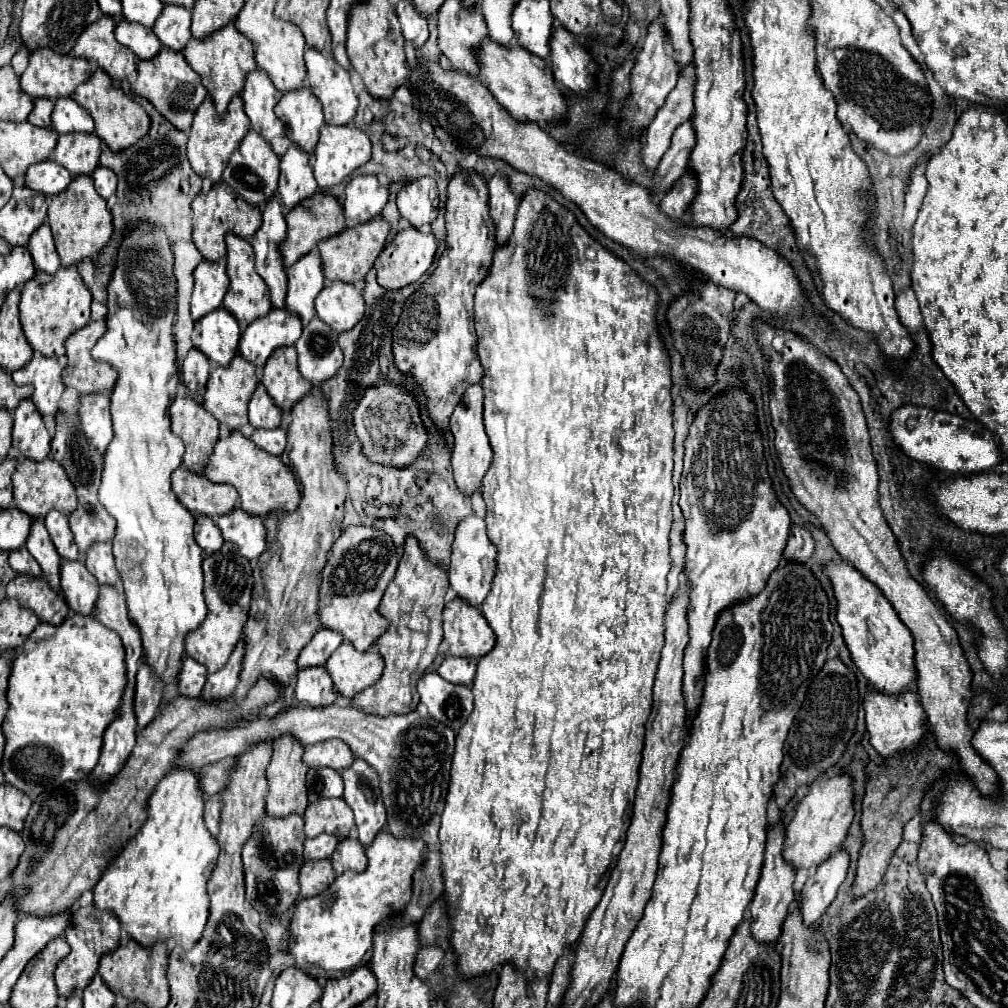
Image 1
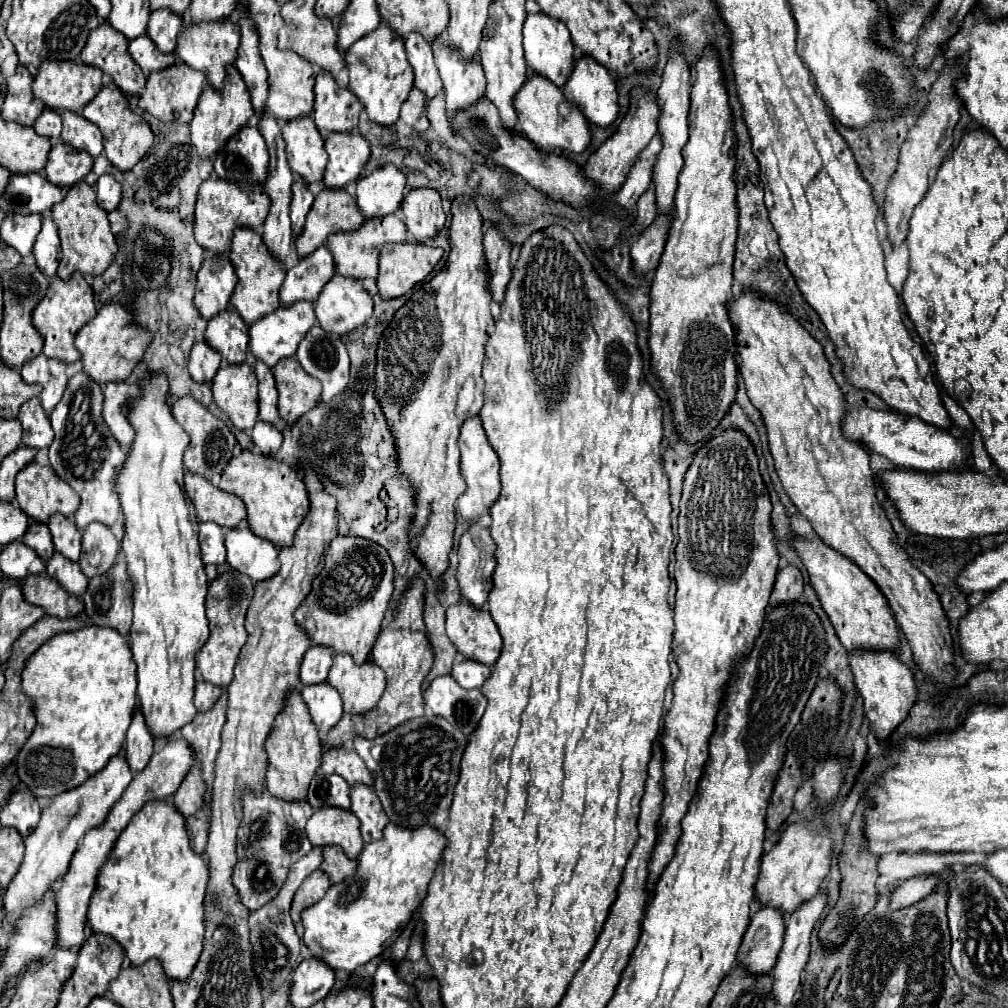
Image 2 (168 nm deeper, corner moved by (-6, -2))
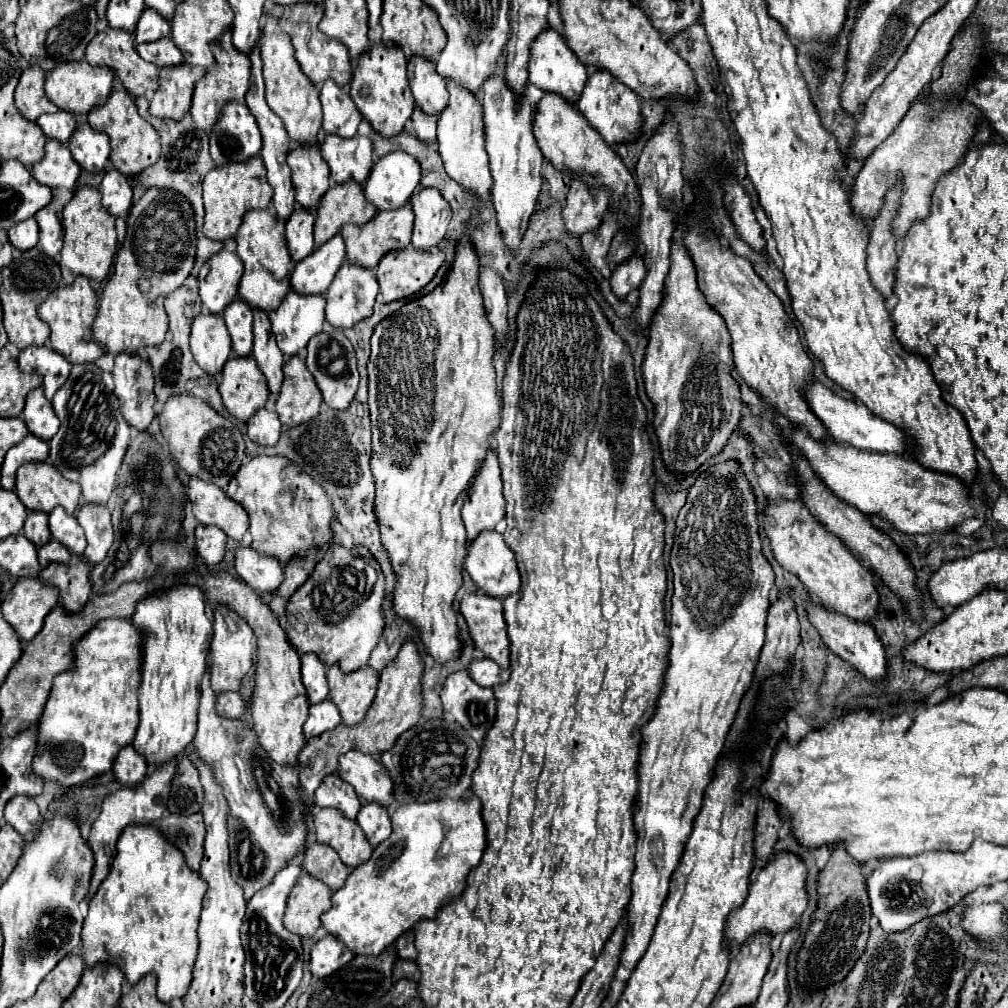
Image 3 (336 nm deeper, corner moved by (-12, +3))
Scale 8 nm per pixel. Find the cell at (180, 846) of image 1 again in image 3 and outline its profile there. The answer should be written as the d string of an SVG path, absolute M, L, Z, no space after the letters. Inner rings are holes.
M130 825L118 837L116 855L110 865L108 877L102 881L94 897L90 899L88 917L82 927L82 959L86 967L98 963L118 965L130 985L138 983L146 973L156 975L156 997L164 1003L180 999L190 987L194 957L198 953L198 917L206 883L198 873L190 873L182 853L174 849L152 825Z

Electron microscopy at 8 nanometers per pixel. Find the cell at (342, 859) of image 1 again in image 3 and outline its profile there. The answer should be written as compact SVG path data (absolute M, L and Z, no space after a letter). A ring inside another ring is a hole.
M310 843L304 851L300 865L302 865L304 873L326 883L330 887L330 891L340 889L344 885L346 877L350 875L350 869L346 869L346 865L342 865L338 855L328 845L322 845L322 843Z

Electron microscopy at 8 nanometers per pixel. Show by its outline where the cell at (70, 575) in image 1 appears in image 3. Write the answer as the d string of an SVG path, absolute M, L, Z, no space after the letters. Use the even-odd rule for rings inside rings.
M50 539L44 547L38 549L38 563L40 563L40 567L46 567L48 563L54 563L54 561L66 563L68 559L70 559L70 551L66 551L66 547L60 545L54 539Z

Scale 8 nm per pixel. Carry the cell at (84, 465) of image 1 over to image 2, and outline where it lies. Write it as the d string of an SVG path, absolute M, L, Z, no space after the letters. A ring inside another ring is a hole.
M84 372L70 378L64 398L52 412L52 428L54 442L50 446L50 464L54 472L68 482L82 498L80 508L74 514L78 530L86 530L88 524L100 522L104 526L114 526L120 516L120 502L112 492L114 466L124 462L126 452L120 450L116 438L108 434L108 426L102 420L102 390L96 382L92 382Z

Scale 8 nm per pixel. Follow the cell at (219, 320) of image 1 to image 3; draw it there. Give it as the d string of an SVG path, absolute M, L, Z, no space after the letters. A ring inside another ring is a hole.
M236 299L224 309L224 321L232 337L232 351L238 357L248 357L252 353L252 307Z

